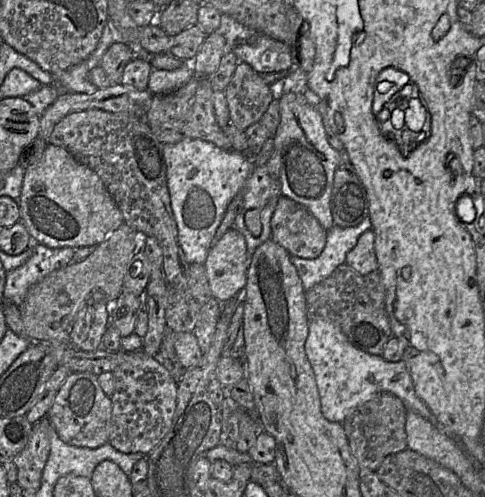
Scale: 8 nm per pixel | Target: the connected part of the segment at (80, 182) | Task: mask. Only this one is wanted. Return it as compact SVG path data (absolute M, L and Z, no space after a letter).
M49 143L40 161L25 169L19 206L33 242L50 248L97 246L124 223L101 178L67 149Z

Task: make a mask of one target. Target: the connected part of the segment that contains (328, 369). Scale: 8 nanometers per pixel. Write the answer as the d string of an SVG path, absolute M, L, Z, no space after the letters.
M325 318L309 321L305 353L314 372L322 415L328 421L342 423L361 404L379 393L389 392L401 399L406 410L416 412L441 431L441 425L435 416L416 395L403 360L396 363L387 362L381 356L357 349L349 342L339 326Z

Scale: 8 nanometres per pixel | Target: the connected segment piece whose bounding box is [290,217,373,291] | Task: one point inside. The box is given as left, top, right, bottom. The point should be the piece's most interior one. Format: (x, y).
(340, 240)

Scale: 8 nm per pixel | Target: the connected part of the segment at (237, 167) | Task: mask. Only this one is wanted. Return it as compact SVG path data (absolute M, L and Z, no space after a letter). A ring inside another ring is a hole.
M184 139L176 144L164 144L167 187L171 208L178 229L178 243L188 264L204 264L214 235L224 217L228 204L242 191L243 202L232 224L245 238L249 262L256 248L271 238L271 218L276 208L280 180L268 173L266 165L254 165L251 158L234 150L224 150L201 139ZM260 209L262 225L259 236L252 234L245 224L245 214Z

